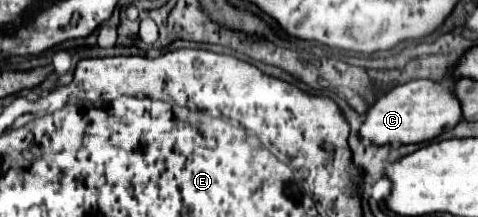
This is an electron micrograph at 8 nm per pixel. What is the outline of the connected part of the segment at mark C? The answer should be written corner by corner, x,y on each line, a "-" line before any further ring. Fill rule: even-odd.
414,79
404,85
394,87
390,93
380,97
376,105
368,111
360,137
370,143
424,143
432,141
444,131
454,129
462,121
462,107
454,99
454,91
442,83
430,79

